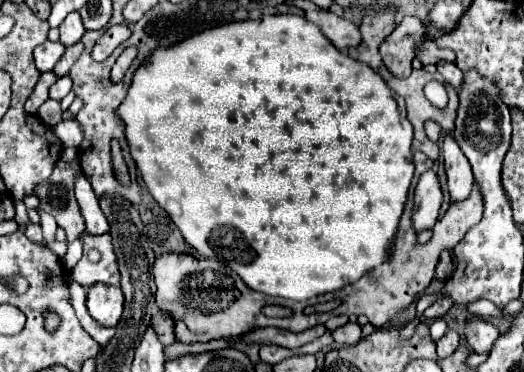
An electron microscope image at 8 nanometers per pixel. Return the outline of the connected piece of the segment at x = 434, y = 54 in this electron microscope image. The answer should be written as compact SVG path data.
M426 37L424 45L420 45L420 49L416 49L416 57L418 57L424 65L436 63L436 61L440 61L440 59L454 61L452 49L440 49L440 47L434 43L434 39L430 39L430 37Z

